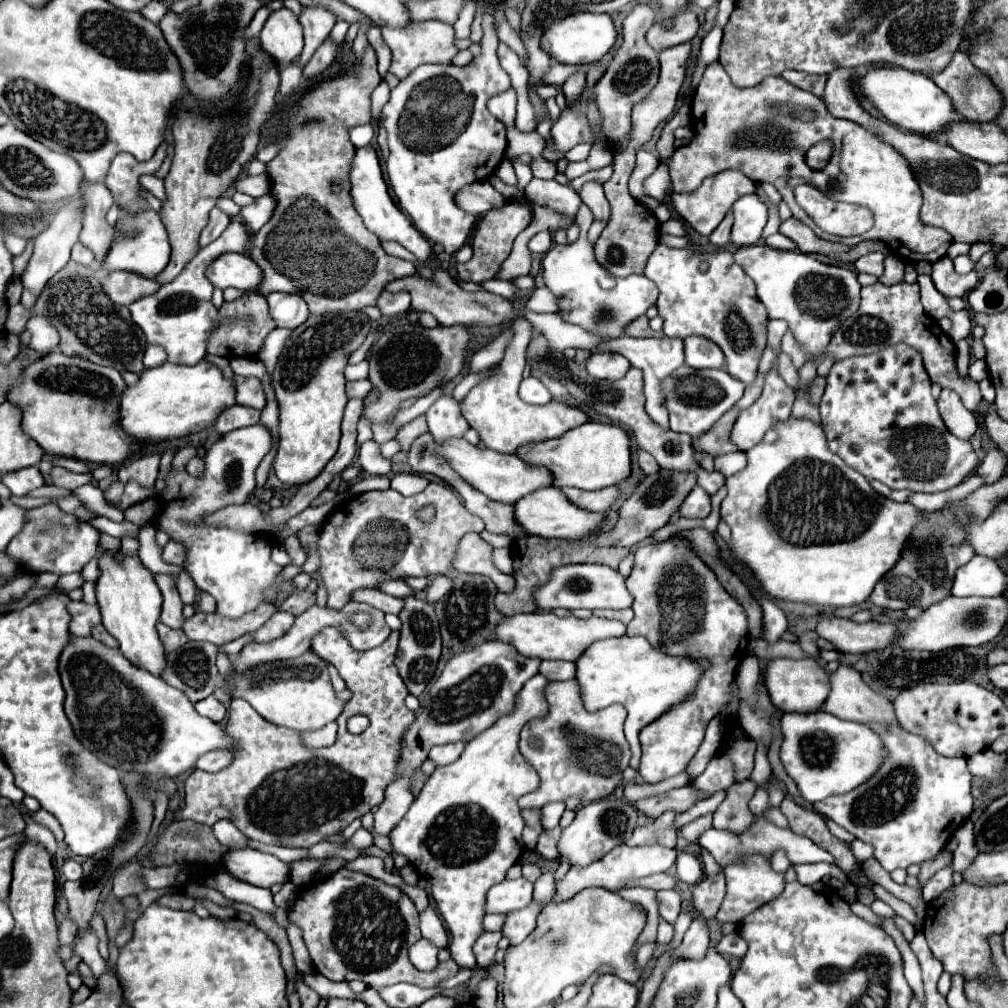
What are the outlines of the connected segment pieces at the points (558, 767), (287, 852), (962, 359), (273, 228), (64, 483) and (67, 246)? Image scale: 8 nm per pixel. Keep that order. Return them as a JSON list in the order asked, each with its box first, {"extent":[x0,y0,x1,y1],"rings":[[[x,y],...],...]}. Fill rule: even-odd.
[{"extent":[518,681,630,809],"rings":[[[554,681],[546,687],[546,701],[550,711],[544,719],[530,721],[520,735],[520,753],[526,761],[536,769],[540,777],[540,785],[536,791],[524,795],[518,803],[520,809],[542,809],[552,801],[566,801],[576,797],[582,805],[592,801],[600,801],[614,793],[614,789],[622,783],[622,771],[630,763],[630,745],[624,737],[622,725],[626,719],[626,709],[622,705],[610,705],[600,711],[586,711],[582,705],[582,695],[578,689],[578,681]],[[586,739],[594,741],[610,741],[614,747],[614,759],[610,755],[576,755],[580,747],[584,747]],[[610,765],[610,775],[602,775]]]},{"extent":[248,841,306,863],"rings":[[[248,841],[248,847],[258,849],[258,851],[266,851],[274,857],[278,857],[284,863],[294,863],[306,857],[306,849],[290,849],[290,847],[278,847],[278,845],[262,845],[258,841]]]},{"extent":[956,339,970,377],"rings":[[[966,339],[956,343],[956,365],[958,365],[958,375],[968,377],[968,365],[970,365],[970,343]]]},{"extent":[250,47,416,313],"rings":[[[368,47],[362,61],[356,65],[354,75],[342,75],[336,81],[320,83],[310,93],[300,97],[298,105],[288,111],[292,117],[290,139],[278,157],[268,163],[272,193],[278,199],[278,207],[274,217],[250,241],[250,257],[264,271],[264,283],[258,289],[260,295],[268,295],[272,291],[298,293],[306,299],[310,313],[360,311],[364,307],[376,305],[376,299],[386,283],[416,273],[412,261],[402,261],[382,249],[380,239],[366,229],[350,197],[350,165],[356,147],[348,137],[348,127],[370,123],[370,95],[380,81],[382,77],[376,71],[376,53],[372,47]],[[332,181],[340,181],[340,193],[332,193]]]},{"extent":[50,467,92,491],"rings":[[[52,467],[50,479],[52,479],[52,485],[64,487],[64,489],[68,489],[68,491],[74,491],[74,489],[78,489],[80,485],[90,483],[92,477],[90,477],[90,475],[78,475],[78,473],[72,473],[72,471],[64,469],[64,467]]]},{"extent":[22,199,82,297],"rings":[[[74,199],[74,201],[66,203],[64,207],[60,207],[60,211],[50,221],[50,225],[42,233],[38,233],[38,237],[34,237],[34,253],[22,275],[24,289],[32,291],[36,297],[38,297],[38,293],[42,293],[42,289],[46,287],[50,277],[54,277],[70,261],[70,251],[72,251],[74,243],[78,241],[80,229],[82,229],[82,199],[80,201]]]}]

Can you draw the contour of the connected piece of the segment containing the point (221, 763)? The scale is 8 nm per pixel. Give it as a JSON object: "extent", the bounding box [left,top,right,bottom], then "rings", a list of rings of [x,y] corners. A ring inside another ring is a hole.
{"extent":[196,751,232,771],"rings":[[[210,751],[206,755],[202,755],[196,763],[198,769],[202,771],[220,771],[224,769],[228,763],[232,761],[232,757],[228,757],[224,751]]]}

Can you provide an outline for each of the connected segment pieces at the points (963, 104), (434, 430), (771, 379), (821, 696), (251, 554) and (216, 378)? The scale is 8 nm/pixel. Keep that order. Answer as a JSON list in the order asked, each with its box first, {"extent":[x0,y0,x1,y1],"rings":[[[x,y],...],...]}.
[{"extent":[934,51,1004,123],"rings":[[[956,51],[950,65],[934,77],[934,83],[952,97],[956,111],[960,115],[968,117],[968,121],[978,121],[978,123],[996,121],[1002,113],[1002,107],[1004,107],[1002,93],[998,93],[998,87],[990,81],[990,77],[986,77],[982,71],[978,71],[972,65],[972,61],[968,59],[968,53],[964,53],[964,51]]]},{"extent":[426,395,470,443],"rings":[[[442,395],[426,413],[428,427],[432,437],[438,443],[444,443],[448,439],[460,439],[470,429],[468,421],[460,413],[460,405],[454,397]]]},{"extent":[732,359,796,451],"rings":[[[776,359],[772,369],[764,377],[764,389],[758,401],[752,403],[748,409],[740,411],[740,417],[732,429],[732,441],[742,451],[748,451],[750,447],[758,445],[776,419],[784,421],[790,417],[794,397],[796,391],[786,385],[786,381],[778,375]]]},{"extent":[766,659,830,713],"rings":[[[770,659],[766,665],[766,689],[780,711],[812,713],[830,695],[830,675],[814,659]]]},{"extent":[158,425,282,619],"rings":[[[264,425],[242,427],[220,437],[204,455],[206,471],[202,477],[192,477],[186,471],[170,471],[166,477],[166,491],[158,513],[158,529],[166,531],[174,541],[184,543],[184,569],[194,579],[196,587],[216,599],[218,613],[238,619],[254,611],[264,599],[264,591],[276,583],[282,567],[270,559],[270,539],[250,533],[238,533],[228,527],[208,527],[204,517],[232,503],[246,503],[254,491],[254,471],[262,457],[272,449],[272,433]]]},{"extent":[120,359,234,443],"rings":[[[206,359],[194,367],[182,367],[164,363],[156,369],[140,373],[140,381],[134,387],[126,387],[120,405],[120,425],[138,441],[162,443],[166,439],[184,437],[202,431],[234,401],[234,379],[224,377],[222,369]]]}]

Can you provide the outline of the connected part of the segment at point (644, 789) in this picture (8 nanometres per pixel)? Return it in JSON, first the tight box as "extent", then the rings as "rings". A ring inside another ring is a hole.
{"extent":[624,773,690,803],"rings":[[[680,773],[680,775],[664,779],[662,783],[656,783],[656,785],[628,783],[628,785],[624,787],[624,795],[626,795],[626,801],[636,803],[636,801],[640,801],[640,799],[657,796],[671,789],[676,789],[676,787],[684,787],[684,785],[688,785],[688,783],[690,783],[688,775],[686,775],[686,773]]]}

